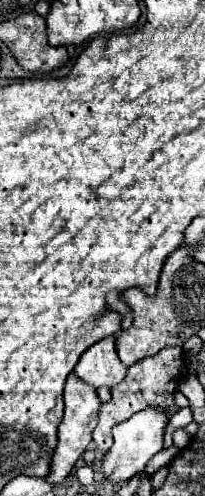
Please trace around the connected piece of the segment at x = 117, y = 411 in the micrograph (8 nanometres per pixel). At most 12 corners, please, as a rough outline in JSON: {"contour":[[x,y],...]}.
{"contour":[[182,346],[130,366],[100,406],[94,442],[146,406],[174,414],[186,358]]}

